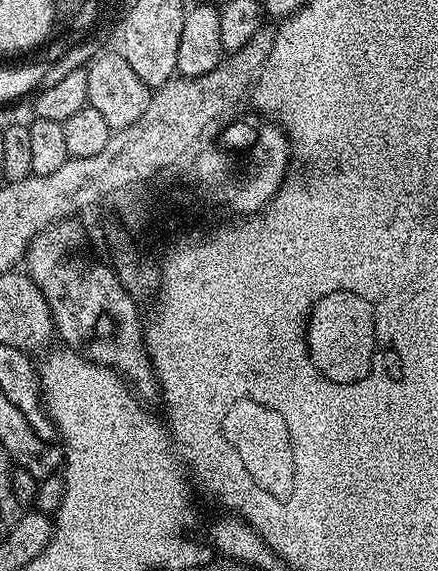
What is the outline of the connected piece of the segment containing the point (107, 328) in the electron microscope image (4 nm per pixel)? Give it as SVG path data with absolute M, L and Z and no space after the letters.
M66 219L46 227L36 239L29 242L29 247L25 251L28 275L39 287L43 299L47 299L56 336L62 337L65 340L62 342L73 352L120 373L142 398L151 396L153 392L156 394L159 382L156 373L153 372L149 350L145 347L143 317L137 314L138 302L134 301L131 295L127 295L123 283L119 283L119 279L108 264L88 265L87 262L77 258L77 252L84 245L84 227L77 222L77 219Z

